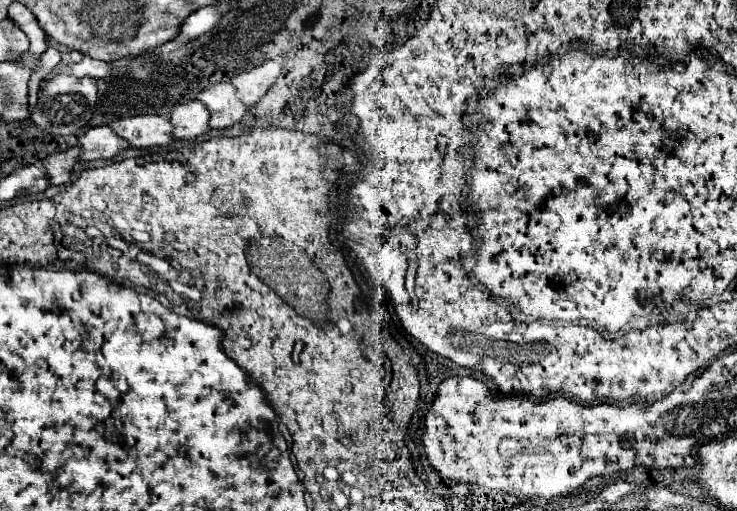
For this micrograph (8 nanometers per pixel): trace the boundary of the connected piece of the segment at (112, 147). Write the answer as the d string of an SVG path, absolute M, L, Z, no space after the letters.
M102 125L102 127L92 127L86 135L82 135L80 147L84 149L82 161L114 159L118 153L124 153L128 149L128 141L118 137L108 125Z

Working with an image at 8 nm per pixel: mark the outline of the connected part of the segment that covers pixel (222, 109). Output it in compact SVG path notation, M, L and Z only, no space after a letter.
M216 83L198 93L198 99L210 111L210 127L226 129L242 121L248 107L236 97L236 89L230 83Z

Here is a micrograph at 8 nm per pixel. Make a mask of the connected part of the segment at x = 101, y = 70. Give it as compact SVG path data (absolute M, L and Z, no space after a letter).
M84 55L84 59L76 65L72 65L72 69L70 69L70 73L76 75L76 77L86 77L88 75L88 77L94 77L94 79L104 79L104 77L112 75L112 71L114 71L112 63L96 61L88 55Z

